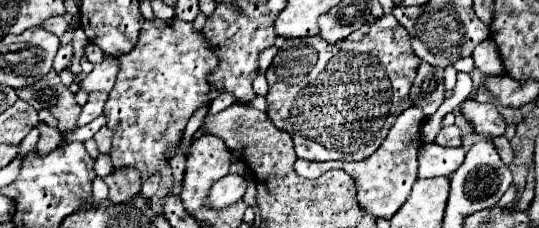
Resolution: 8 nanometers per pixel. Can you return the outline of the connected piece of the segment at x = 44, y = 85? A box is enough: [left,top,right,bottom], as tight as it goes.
[17,69,81,143]

